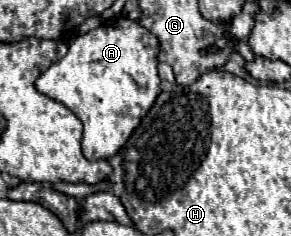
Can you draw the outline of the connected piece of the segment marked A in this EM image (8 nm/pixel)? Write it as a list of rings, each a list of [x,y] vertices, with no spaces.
[[[120,17],[120,29],[114,25],[100,25],[88,31],[86,35],[76,37],[68,47],[66,57],[52,63],[36,79],[34,87],[42,95],[66,105],[82,121],[84,133],[80,145],[88,161],[110,159],[112,155],[116,155],[122,149],[122,145],[128,141],[132,131],[138,127],[140,119],[148,113],[148,109],[156,101],[160,93],[160,77],[156,71],[158,49],[160,49],[158,39],[146,27],[140,27],[136,21],[130,21],[126,17]]]

